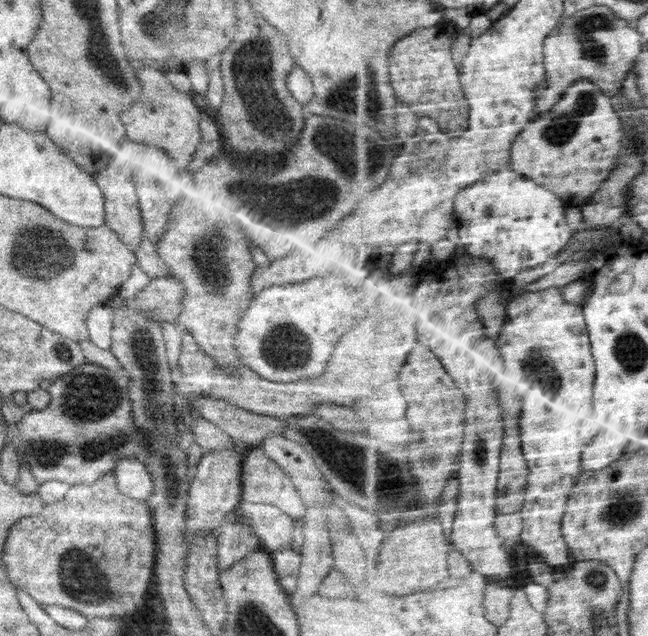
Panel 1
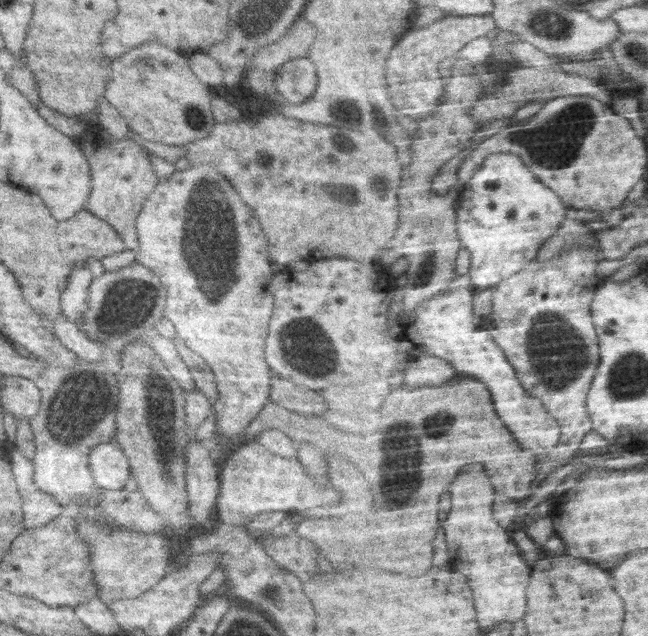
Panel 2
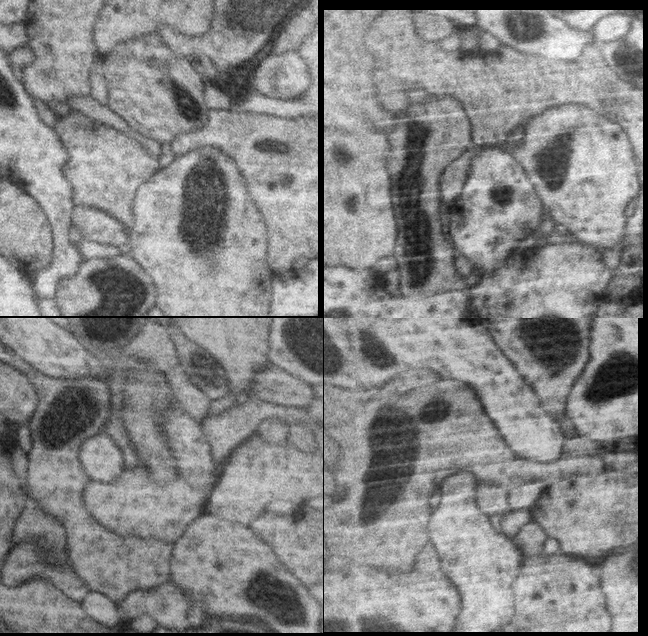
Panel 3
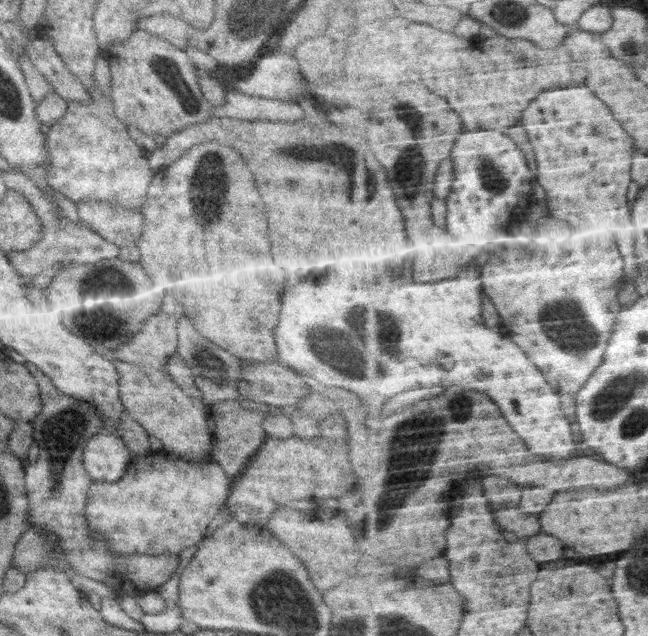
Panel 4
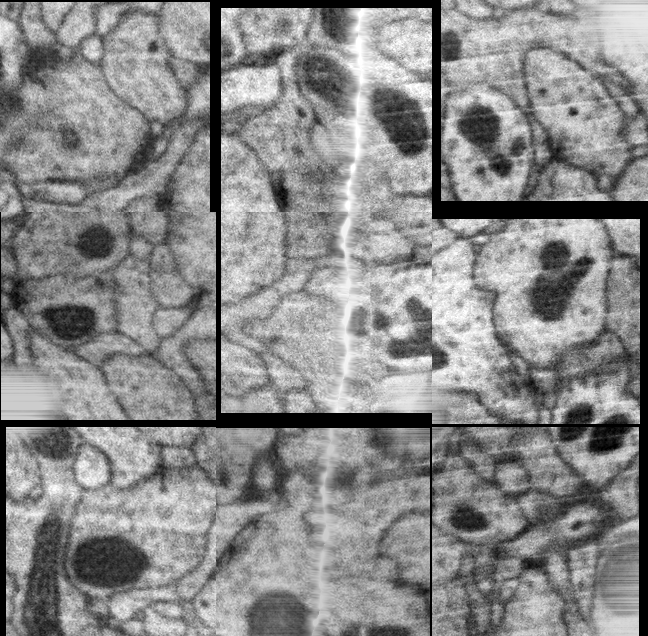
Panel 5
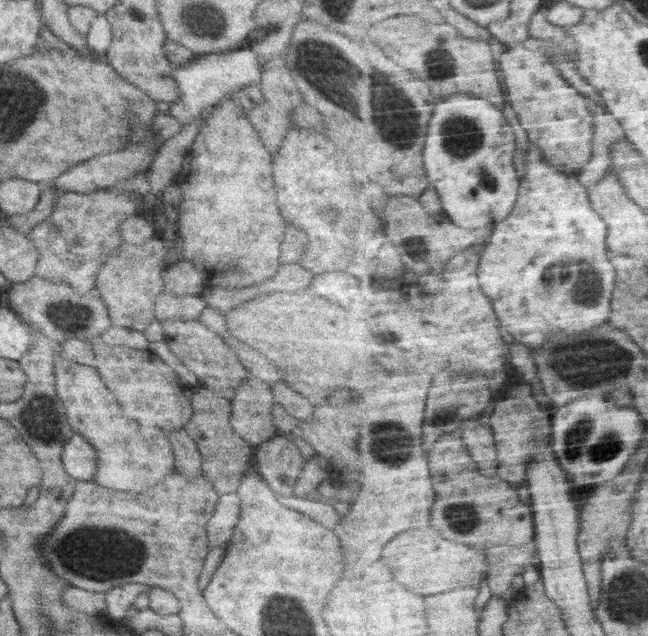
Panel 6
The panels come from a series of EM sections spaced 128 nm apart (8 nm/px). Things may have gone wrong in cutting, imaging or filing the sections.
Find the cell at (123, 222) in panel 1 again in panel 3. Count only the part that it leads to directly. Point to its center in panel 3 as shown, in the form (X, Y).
(106, 168)

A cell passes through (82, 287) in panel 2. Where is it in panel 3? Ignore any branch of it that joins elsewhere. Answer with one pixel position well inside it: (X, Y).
(31, 155)

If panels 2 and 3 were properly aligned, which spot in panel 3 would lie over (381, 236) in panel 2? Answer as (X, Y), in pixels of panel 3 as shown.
(376, 245)

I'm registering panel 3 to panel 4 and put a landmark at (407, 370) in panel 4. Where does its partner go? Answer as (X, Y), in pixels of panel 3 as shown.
(391, 366)

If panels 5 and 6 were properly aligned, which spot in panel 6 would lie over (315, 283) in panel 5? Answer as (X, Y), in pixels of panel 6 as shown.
(311, 288)

